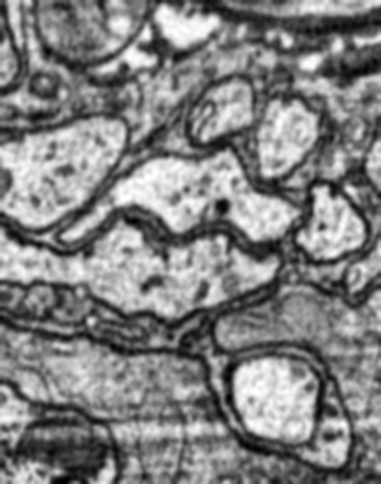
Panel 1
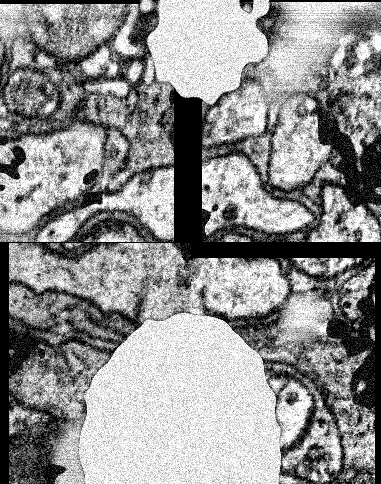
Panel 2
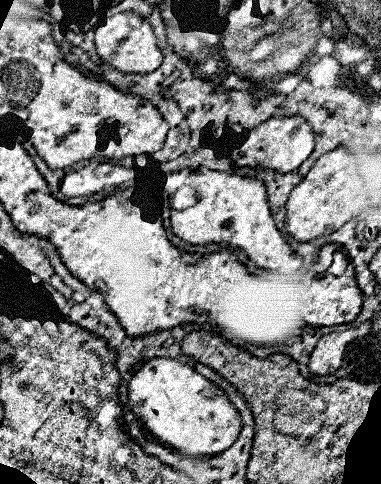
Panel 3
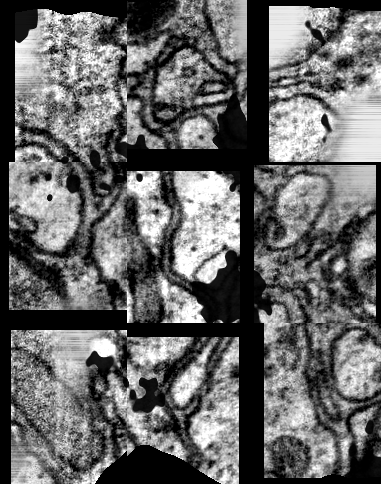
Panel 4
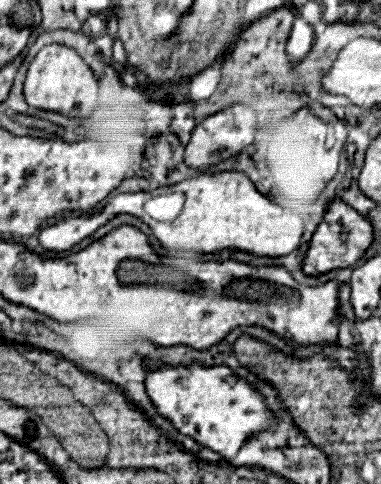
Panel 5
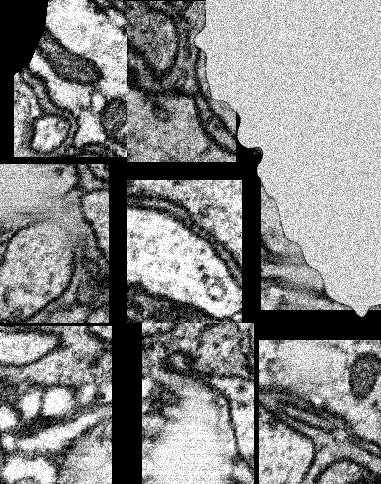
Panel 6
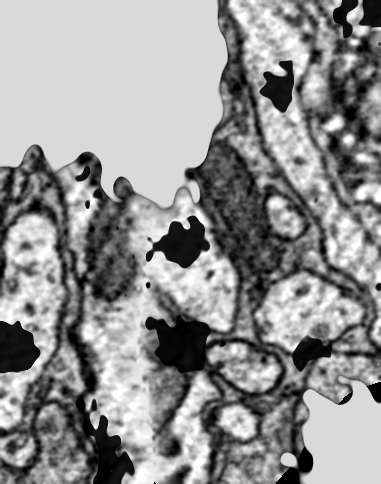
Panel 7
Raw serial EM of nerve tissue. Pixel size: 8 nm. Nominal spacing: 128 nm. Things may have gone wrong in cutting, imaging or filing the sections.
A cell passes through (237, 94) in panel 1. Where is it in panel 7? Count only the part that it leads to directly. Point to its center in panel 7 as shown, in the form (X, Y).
(284, 219)

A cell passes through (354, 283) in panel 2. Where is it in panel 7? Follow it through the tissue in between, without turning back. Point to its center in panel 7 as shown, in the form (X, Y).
(240, 422)

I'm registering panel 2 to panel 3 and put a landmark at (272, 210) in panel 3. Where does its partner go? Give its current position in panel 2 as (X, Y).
(262, 181)

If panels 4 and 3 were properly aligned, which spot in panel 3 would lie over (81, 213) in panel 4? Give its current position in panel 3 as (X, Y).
(160, 356)

